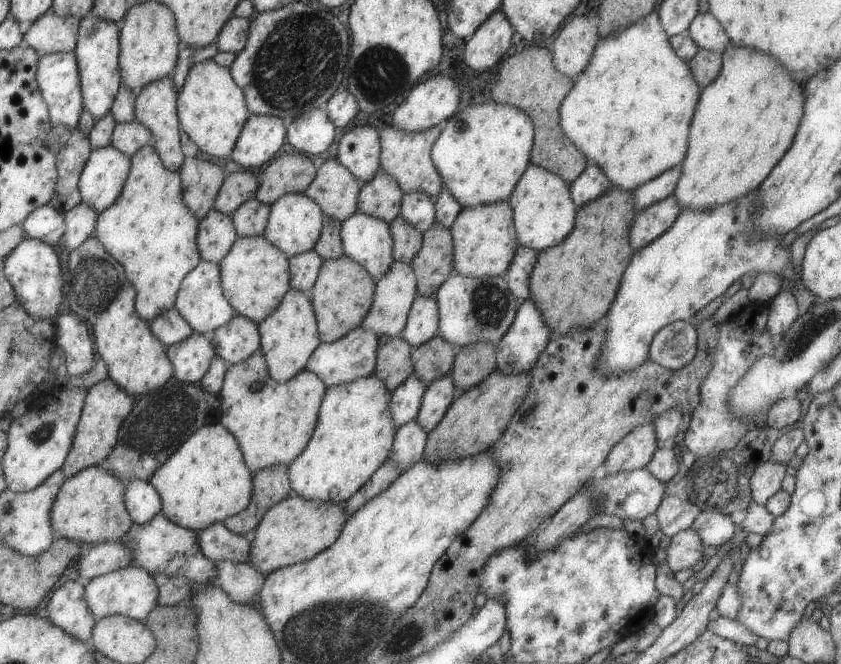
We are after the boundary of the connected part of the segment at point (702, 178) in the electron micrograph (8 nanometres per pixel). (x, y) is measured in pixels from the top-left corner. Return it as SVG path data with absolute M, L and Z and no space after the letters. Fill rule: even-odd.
M728 46L722 53L720 74L701 89L696 112L690 125L686 158L673 192L681 210L710 210L758 189L777 162L792 146L805 113L805 89L792 80L788 70L771 54L755 48Z

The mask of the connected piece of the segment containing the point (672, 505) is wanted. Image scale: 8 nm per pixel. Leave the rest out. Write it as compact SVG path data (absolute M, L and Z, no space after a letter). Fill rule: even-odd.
M665 495L655 513L661 534L673 537L678 531L690 529L701 510L688 498Z

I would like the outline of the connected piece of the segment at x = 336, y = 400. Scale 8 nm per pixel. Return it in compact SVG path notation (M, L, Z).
M376 374L327 387L318 424L302 454L289 465L292 493L310 500L344 504L388 459L393 447L396 423L391 415L391 390Z

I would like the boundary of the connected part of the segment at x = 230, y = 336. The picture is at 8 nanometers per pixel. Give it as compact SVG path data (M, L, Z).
M236 313L226 325L220 326L214 331L211 343L214 345L217 356L223 358L231 365L242 362L261 348L261 336L259 324Z

